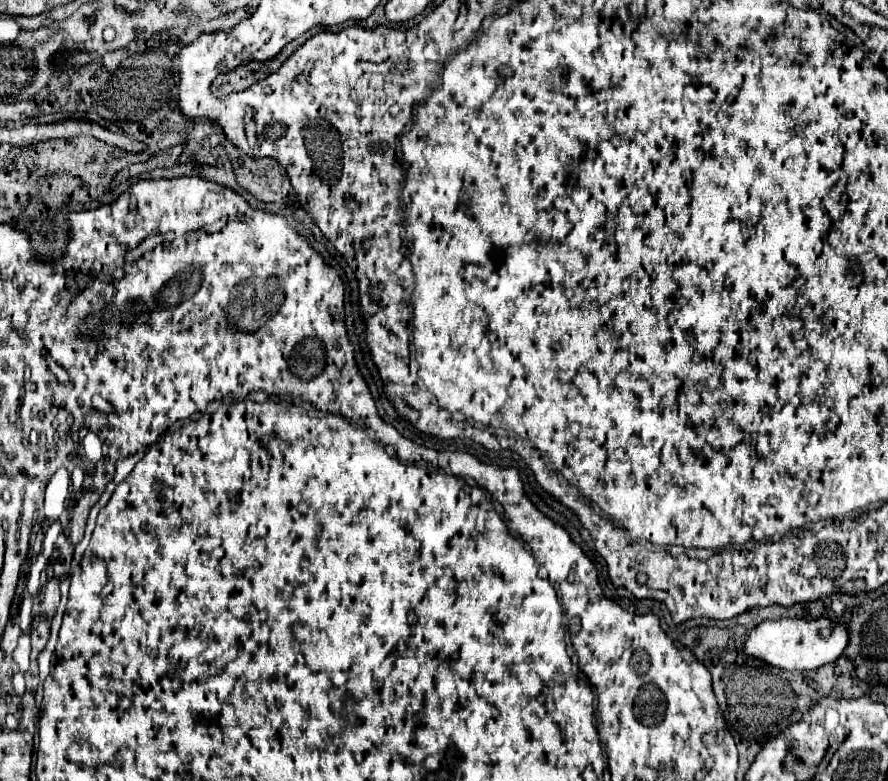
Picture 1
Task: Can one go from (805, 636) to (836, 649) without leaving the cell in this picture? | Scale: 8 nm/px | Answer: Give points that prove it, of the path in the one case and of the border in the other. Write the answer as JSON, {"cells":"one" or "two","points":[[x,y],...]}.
{"cells":"one","points":[[821,646]]}

